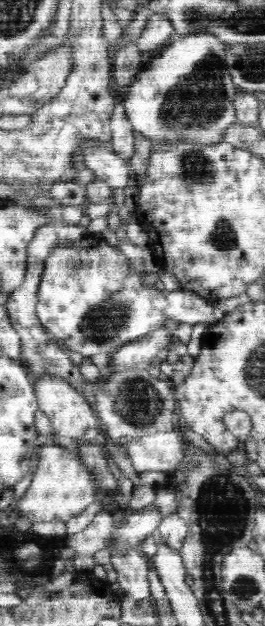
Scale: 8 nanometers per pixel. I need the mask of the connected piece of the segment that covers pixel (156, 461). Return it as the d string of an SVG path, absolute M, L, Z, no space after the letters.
M154 432L131 439L126 452L139 474L146 471L170 473L181 465L185 444L189 443L180 432Z

